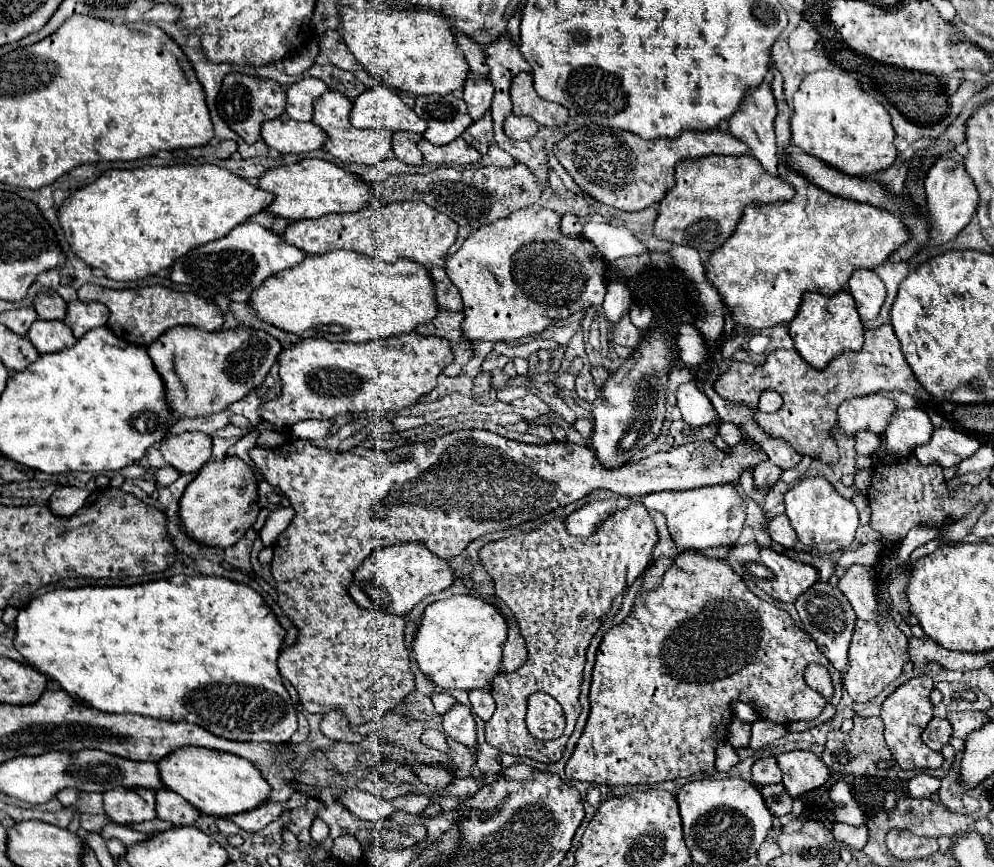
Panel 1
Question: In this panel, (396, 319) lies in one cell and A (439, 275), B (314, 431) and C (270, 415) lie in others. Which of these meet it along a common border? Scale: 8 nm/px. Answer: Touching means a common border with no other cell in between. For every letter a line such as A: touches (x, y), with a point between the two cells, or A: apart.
A: touches (433, 288)
B: apart
C: touches (356, 342)

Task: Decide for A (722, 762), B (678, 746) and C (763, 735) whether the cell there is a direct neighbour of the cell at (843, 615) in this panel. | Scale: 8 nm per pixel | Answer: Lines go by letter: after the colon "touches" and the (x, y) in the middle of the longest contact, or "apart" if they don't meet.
A: apart
B: touches (820, 651)
C: apart

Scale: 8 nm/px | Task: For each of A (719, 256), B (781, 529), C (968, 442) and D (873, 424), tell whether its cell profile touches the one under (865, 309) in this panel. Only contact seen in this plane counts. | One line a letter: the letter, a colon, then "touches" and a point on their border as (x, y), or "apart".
A: touches (857, 270)
B: apart
C: apart
D: apart

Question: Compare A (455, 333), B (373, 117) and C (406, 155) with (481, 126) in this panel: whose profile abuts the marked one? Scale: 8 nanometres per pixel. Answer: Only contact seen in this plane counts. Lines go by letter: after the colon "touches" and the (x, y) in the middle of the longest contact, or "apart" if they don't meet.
A: apart
B: apart
C: apart

